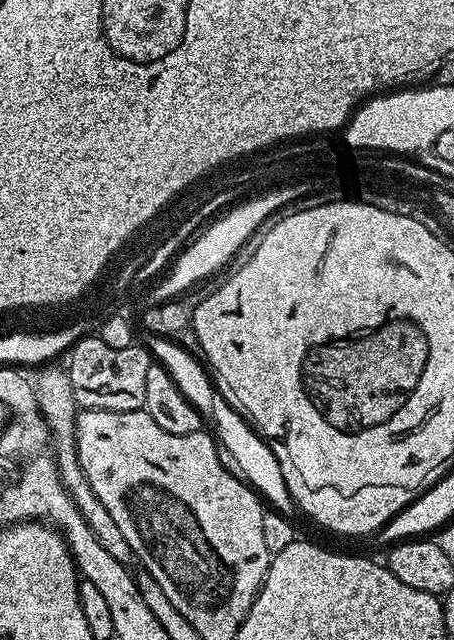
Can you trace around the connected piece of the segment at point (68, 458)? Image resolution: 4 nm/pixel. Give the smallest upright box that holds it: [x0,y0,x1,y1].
[37,365,135,565]

